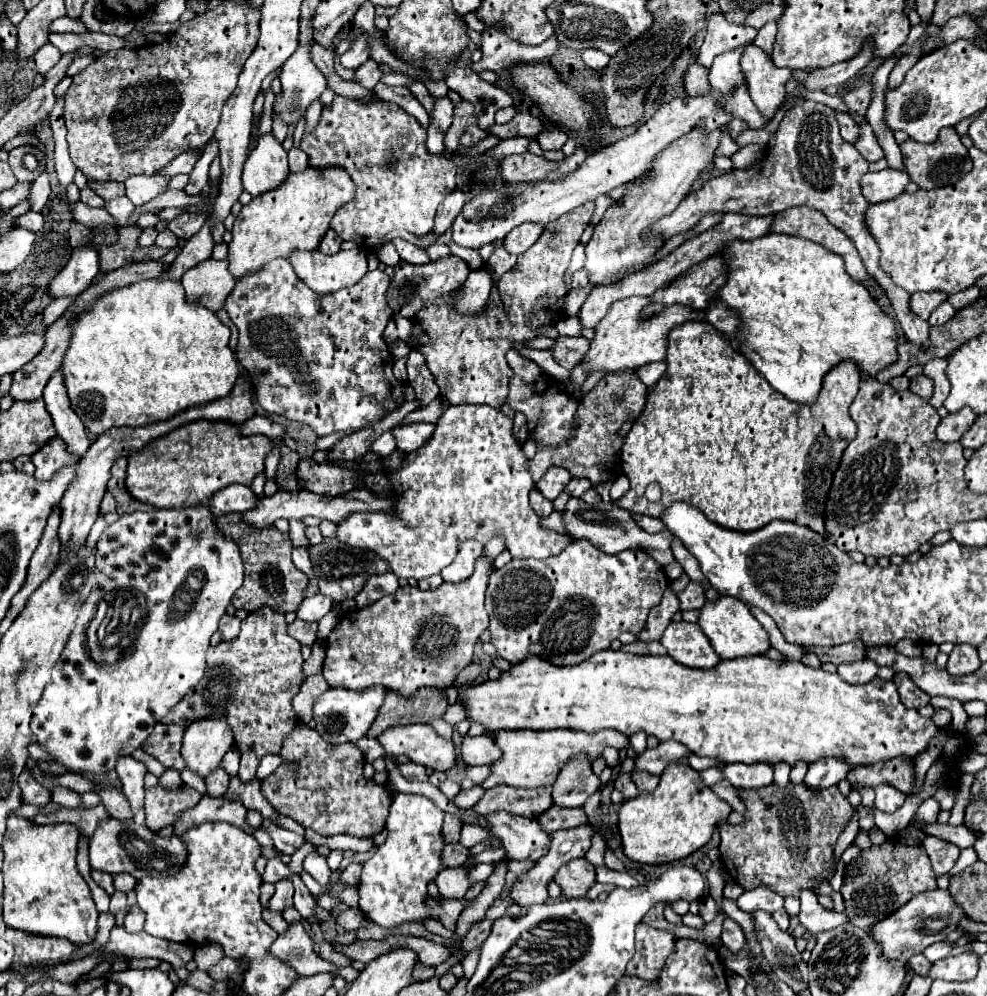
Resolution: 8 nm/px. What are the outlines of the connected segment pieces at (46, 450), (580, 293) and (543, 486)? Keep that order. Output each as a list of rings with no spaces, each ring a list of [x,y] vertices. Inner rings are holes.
[[[57,436],[57,438],[53,438],[53,442],[47,442],[45,446],[41,446],[41,450],[37,450],[37,454],[33,454],[31,460],[37,468],[35,478],[49,480],[61,466],[75,462],[75,456],[67,454],[65,442]]]
[[[589,283],[585,288],[571,289],[564,299],[563,314],[567,317],[577,316],[583,302],[594,286]]]
[[[551,466],[551,468],[545,472],[545,476],[535,484],[535,488],[537,488],[547,500],[555,500],[555,498],[563,492],[563,488],[567,486],[569,480],[571,480],[571,474],[569,474],[565,468],[561,468],[561,466]]]

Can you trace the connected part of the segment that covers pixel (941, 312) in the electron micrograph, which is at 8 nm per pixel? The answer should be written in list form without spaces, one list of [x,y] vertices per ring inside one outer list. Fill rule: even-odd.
[[[943,302],[941,306],[937,306],[937,310],[929,316],[927,322],[929,322],[931,326],[941,326],[941,324],[945,324],[953,314],[955,314],[955,308],[953,308],[949,302]]]

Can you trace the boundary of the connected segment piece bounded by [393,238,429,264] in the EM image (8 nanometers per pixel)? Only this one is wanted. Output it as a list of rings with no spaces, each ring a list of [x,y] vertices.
[[[393,238],[393,246],[397,248],[401,260],[405,260],[405,262],[411,262],[411,264],[427,264],[429,262],[425,250],[417,248],[417,246],[401,240],[401,238]]]

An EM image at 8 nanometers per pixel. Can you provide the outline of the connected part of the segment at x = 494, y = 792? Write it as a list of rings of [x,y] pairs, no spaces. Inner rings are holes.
[[[501,784],[501,786],[489,788],[483,794],[483,798],[473,806],[473,810],[479,816],[487,816],[491,812],[505,810],[511,814],[527,816],[527,818],[537,818],[549,806],[553,806],[553,800],[551,800],[551,788],[547,788],[547,786],[529,790],[529,788],[517,788],[517,786],[513,788],[513,786]]]

